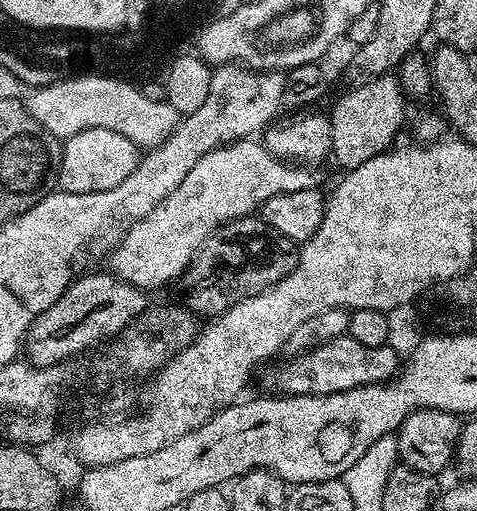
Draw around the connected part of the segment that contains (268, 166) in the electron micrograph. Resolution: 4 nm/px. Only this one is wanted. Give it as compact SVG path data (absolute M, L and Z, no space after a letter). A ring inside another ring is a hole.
M243 140L220 146L200 156L192 172L188 172L188 176L180 180L180 186L160 204L156 204L156 208L152 208L144 218L131 221L126 226L120 241L114 246L119 245L110 258L109 269L114 277L123 278L128 284L138 286L147 292L153 292L157 286L166 286L169 282L177 283L198 255L200 247L225 222L253 215L264 203L272 200L272 196L315 189L319 185L318 178L310 170L313 169L302 164L281 162L279 158L269 154L265 145L258 140Z

